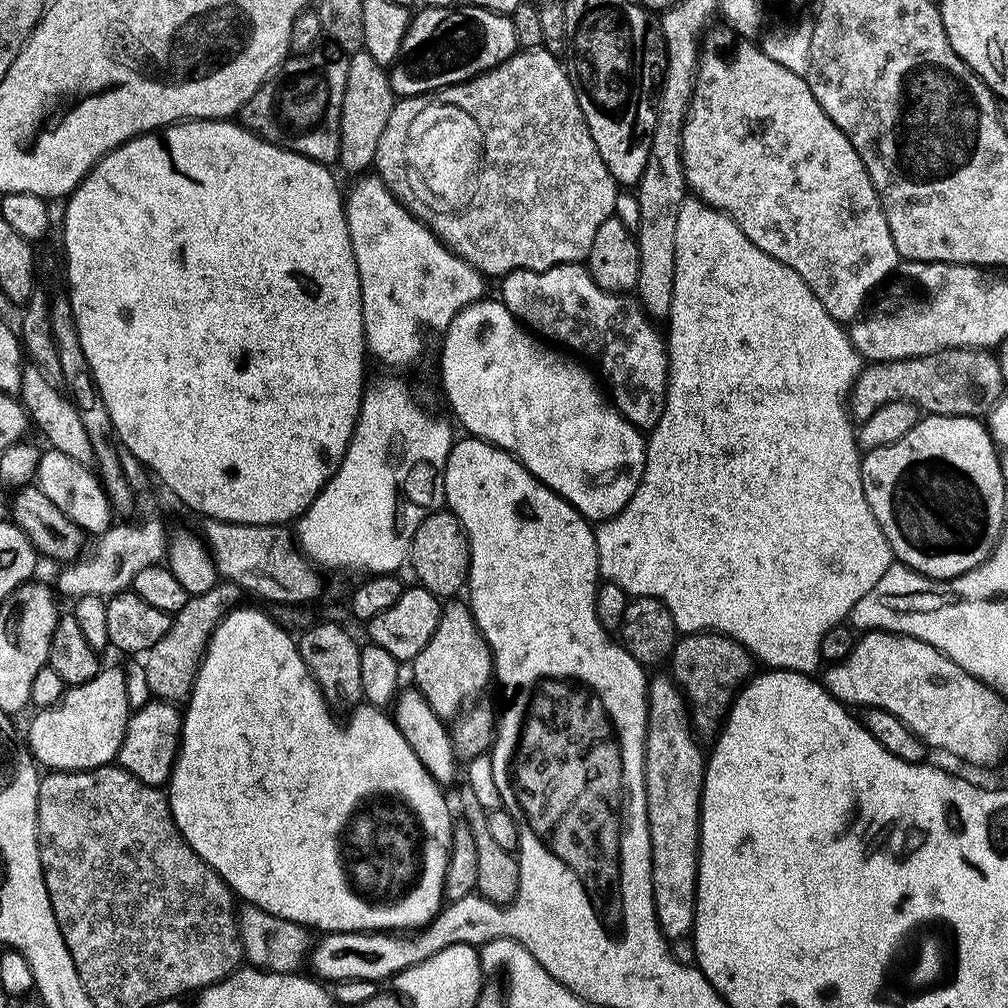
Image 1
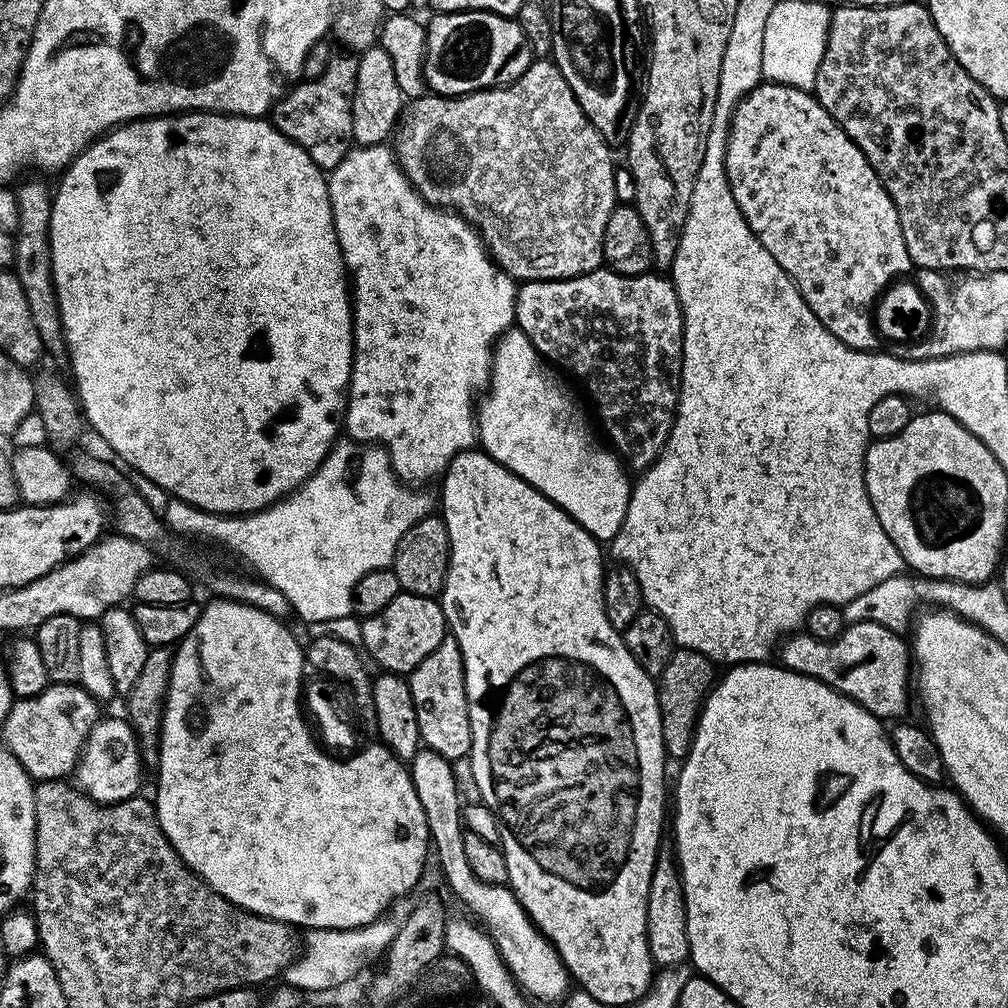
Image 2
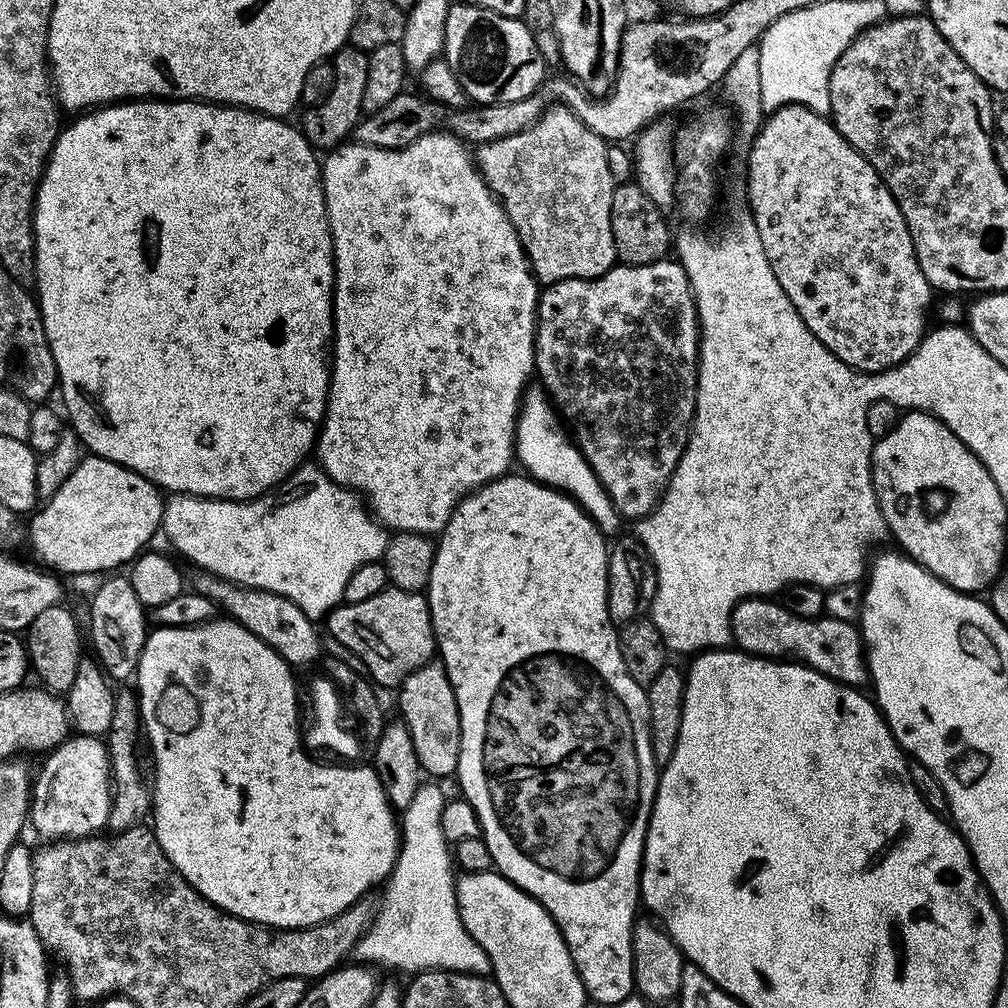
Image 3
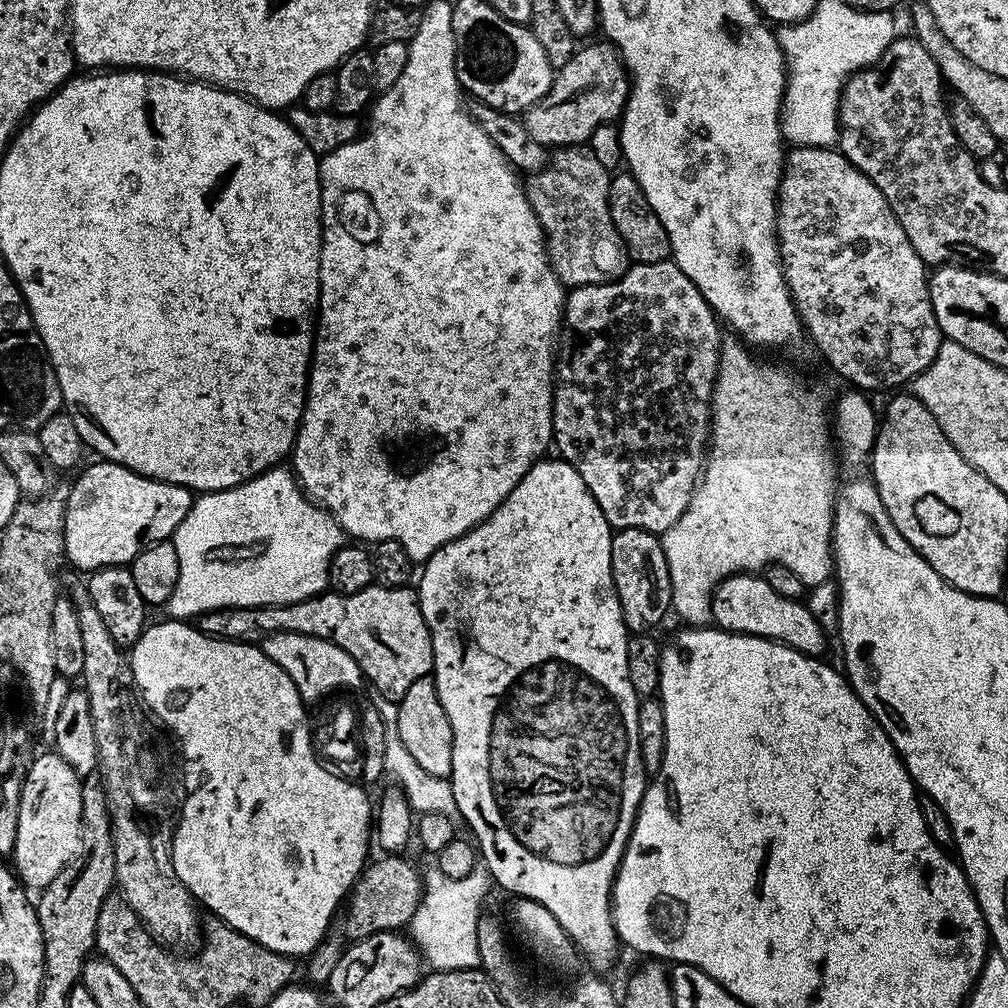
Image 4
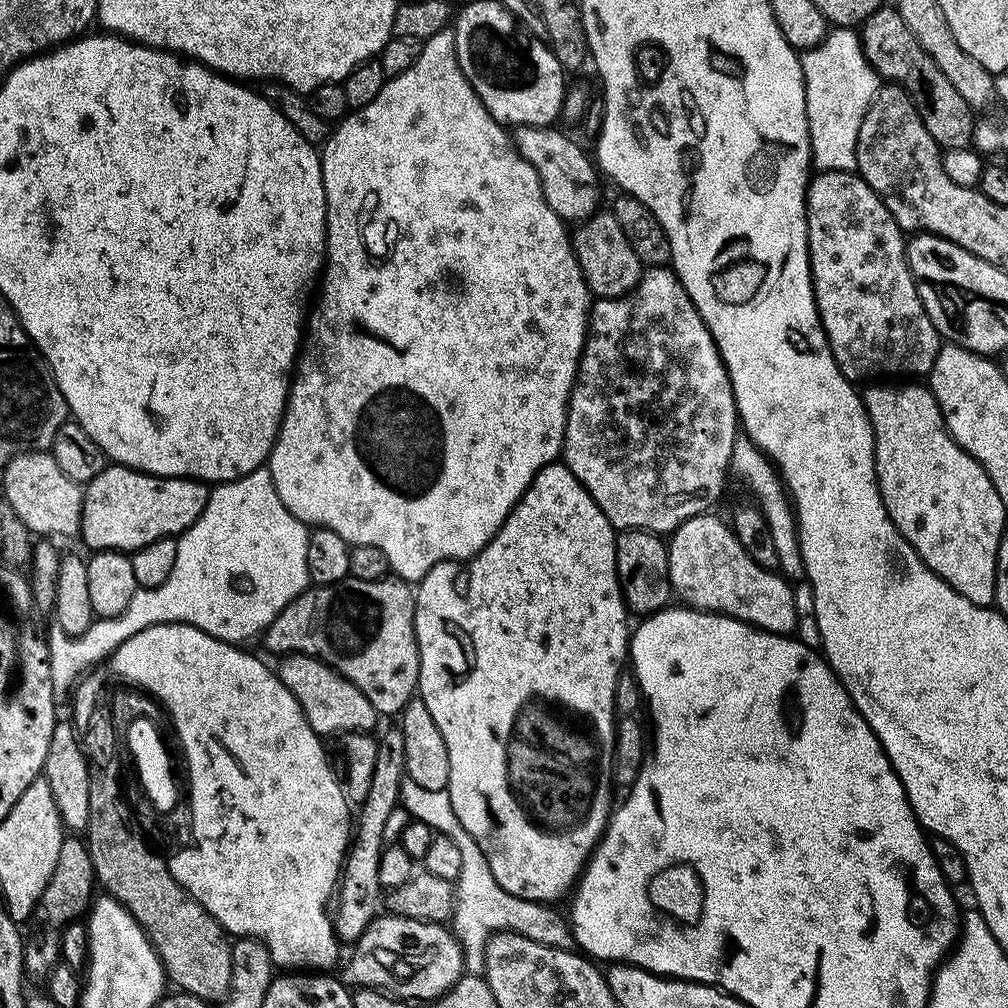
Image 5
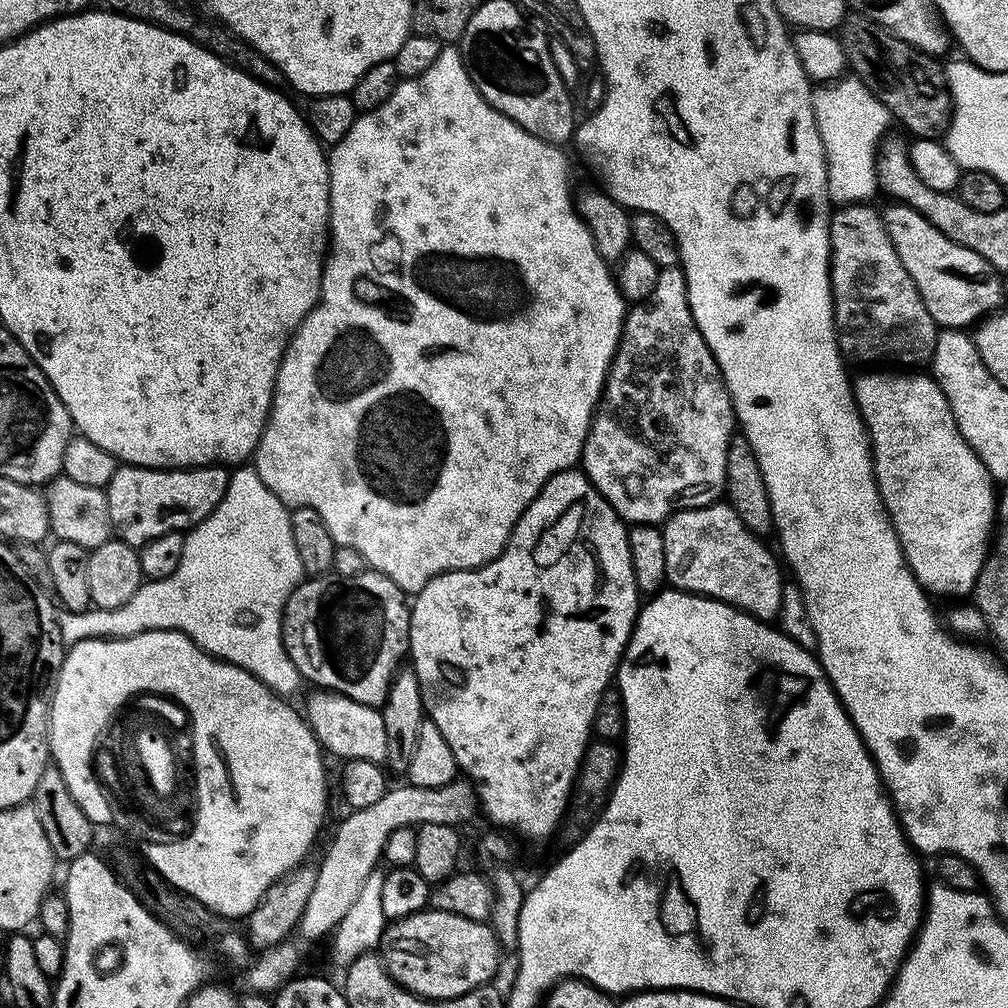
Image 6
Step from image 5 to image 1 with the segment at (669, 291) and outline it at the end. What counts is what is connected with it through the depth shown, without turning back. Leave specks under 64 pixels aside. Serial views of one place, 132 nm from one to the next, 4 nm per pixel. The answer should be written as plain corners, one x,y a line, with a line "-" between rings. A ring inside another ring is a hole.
560,264
556,268
541,272
518,270
508,273
499,284
499,299
503,300
505,306
525,328
537,337
583,358
597,373
600,371
604,375
611,403
617,412
621,412
635,428
651,430
656,425
666,406
668,346
665,333
656,329
657,321
644,311
635,295
602,290
588,273
587,267
580,264

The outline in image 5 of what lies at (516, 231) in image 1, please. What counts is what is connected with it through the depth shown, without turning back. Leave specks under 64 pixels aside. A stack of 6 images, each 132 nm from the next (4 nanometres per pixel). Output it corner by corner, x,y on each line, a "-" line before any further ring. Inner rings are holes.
598,210
589,220
577,223
575,228
571,233
572,248
588,283
589,293
593,297
609,300
632,291
640,281
642,265
638,254
634,254
634,246
626,242
626,234
622,234
622,226
618,226
611,211

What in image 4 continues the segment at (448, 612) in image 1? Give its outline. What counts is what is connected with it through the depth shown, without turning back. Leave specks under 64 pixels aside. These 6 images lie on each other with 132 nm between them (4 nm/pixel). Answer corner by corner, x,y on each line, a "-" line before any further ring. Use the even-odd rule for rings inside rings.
431,675
413,682
410,690
402,694
397,708
399,737
411,757
426,773
449,779
454,766
454,730
450,730
450,718
446,718
446,710
442,710
442,702
438,698
438,690

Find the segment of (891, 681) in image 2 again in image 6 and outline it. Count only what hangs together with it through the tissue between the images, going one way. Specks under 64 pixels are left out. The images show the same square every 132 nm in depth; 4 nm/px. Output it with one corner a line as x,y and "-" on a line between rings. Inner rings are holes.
727,502
673,512
662,531
666,542
667,583
673,589
723,600
765,622
779,617
786,583
785,577
780,577
781,561
774,552
772,557
765,541
744,525

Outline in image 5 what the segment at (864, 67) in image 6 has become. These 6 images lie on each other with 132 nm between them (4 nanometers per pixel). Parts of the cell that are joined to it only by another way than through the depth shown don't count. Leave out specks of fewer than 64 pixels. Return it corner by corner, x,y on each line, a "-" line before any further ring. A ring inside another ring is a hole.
881,6
874,10
859,25
860,41
864,47
870,66
880,76
881,81
896,84
907,92
912,105
918,110
918,118
922,118
922,126
930,130
930,138
944,150
971,149
978,127
974,109
968,105
966,98
954,90
954,86
946,79
946,74
934,66
930,54
918,46
918,38
906,30
906,22
897,14
895,7

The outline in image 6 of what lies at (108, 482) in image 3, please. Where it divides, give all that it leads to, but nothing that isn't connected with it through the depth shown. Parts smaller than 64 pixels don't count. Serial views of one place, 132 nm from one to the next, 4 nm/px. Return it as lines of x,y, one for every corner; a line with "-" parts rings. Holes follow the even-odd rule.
205,466
187,470
166,468
117,467
106,489
113,533
127,544
139,546
162,534
184,532
203,520
222,502
229,469

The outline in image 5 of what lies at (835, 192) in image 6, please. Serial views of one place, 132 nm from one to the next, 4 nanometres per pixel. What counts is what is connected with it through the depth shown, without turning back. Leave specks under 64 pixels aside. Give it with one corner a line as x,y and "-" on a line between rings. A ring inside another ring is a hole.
833,27
821,44
807,49
800,56
800,65
806,86
806,118
813,165
822,172
856,172
858,130
862,130
862,118
866,118
866,110
870,110
882,87
880,76
866,58
859,31
856,28

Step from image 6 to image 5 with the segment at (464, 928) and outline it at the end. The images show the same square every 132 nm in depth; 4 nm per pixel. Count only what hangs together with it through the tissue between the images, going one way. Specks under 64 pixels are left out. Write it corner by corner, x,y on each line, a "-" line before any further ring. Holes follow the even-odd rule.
377,915
351,952
352,957
342,973
349,985
378,988
397,998
411,998
416,1002
443,996
466,972
464,951
455,932
442,924
405,916

